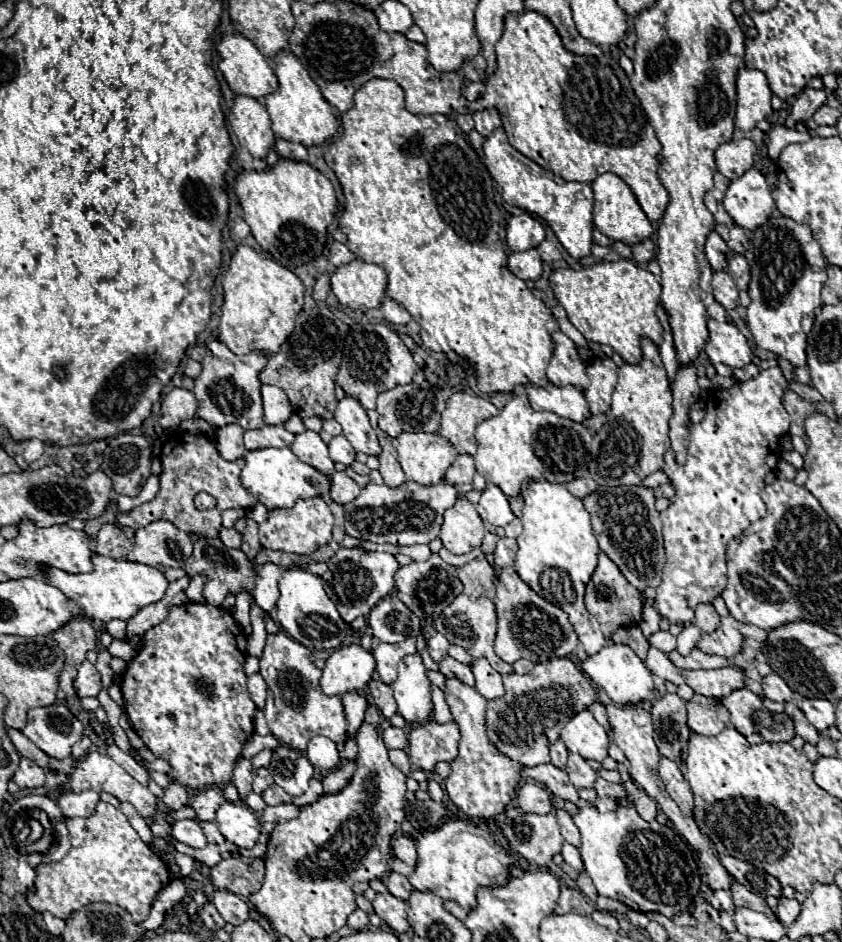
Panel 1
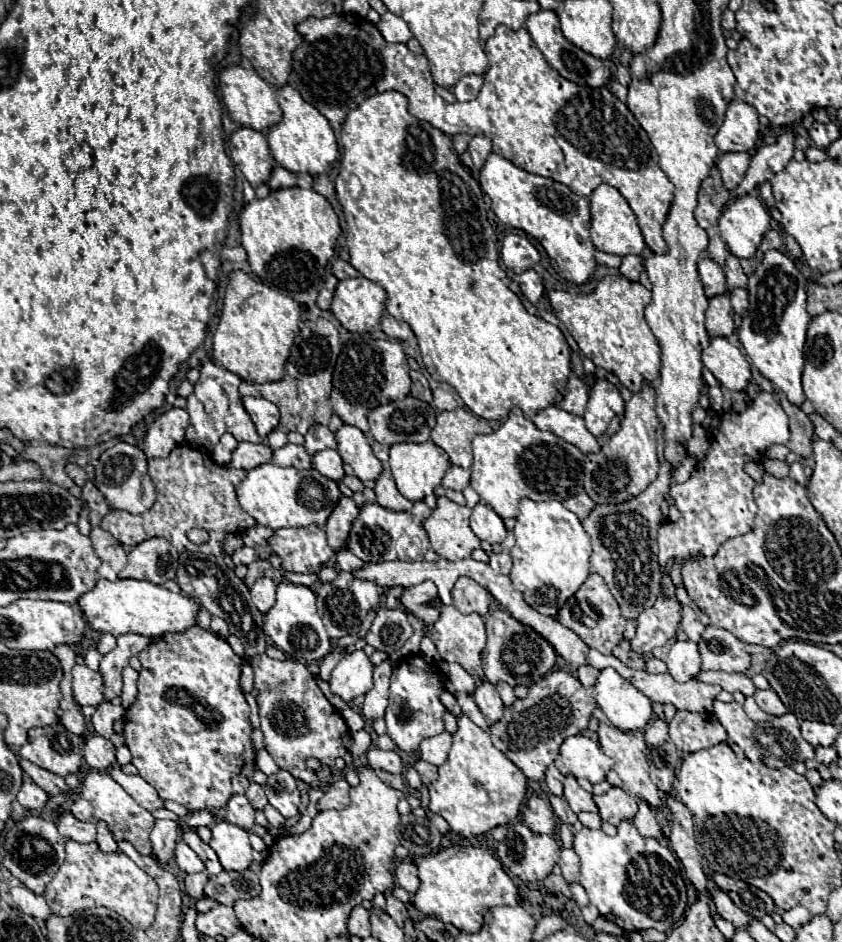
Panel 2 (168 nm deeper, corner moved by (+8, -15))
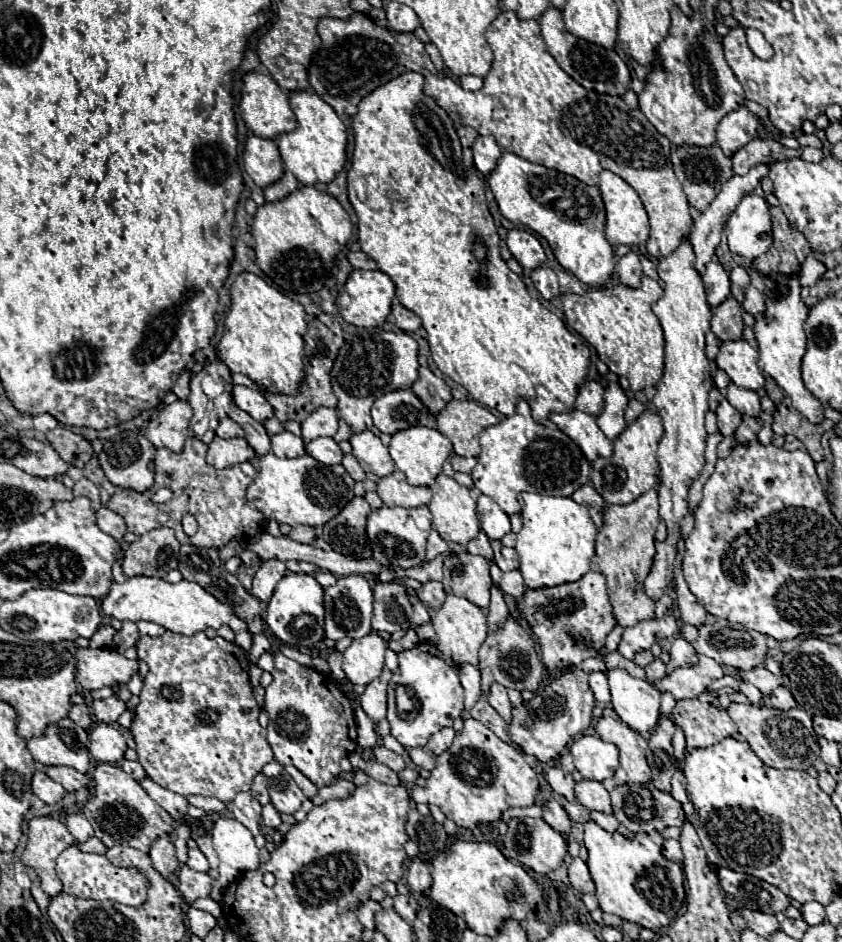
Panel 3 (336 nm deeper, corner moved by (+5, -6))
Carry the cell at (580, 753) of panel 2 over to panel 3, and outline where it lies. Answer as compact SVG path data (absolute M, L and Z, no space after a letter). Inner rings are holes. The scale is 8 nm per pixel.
M582 734L570 744L576 770L586 780L606 780L612 778L618 768L618 748L610 742L604 742L598 736Z

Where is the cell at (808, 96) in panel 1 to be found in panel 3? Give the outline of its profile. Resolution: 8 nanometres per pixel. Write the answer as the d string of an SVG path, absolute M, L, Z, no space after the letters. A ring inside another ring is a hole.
M758 164L758 166L754 166L748 174L744 174L744 176L732 176L724 186L722 186L722 190L718 192L718 196L716 196L716 200L708 206L708 210L706 212L700 212L696 218L694 218L694 232L690 234L690 238L688 238L688 242L692 244L692 248L694 248L694 256L696 256L696 260L694 260L694 266L696 266L696 270L702 274L702 270L706 268L706 264L712 260L712 256L714 256L714 250L716 250L716 246L718 246L718 242L720 242L720 236L722 236L722 230L724 230L724 224L726 224L726 218L736 210L736 206L740 204L740 198L742 196L746 196L748 192L752 192L754 188L758 188L760 186L760 180L768 174L768 164Z

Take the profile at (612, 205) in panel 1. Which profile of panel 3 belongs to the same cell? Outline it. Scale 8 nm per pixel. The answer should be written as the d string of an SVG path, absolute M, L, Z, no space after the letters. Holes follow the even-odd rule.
M610 170L600 172L600 192L606 204L606 238L612 246L636 246L648 240L648 214L630 184Z

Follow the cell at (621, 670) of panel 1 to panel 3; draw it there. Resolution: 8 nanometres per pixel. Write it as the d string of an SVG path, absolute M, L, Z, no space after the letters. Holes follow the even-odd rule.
M608 670L612 708L632 730L646 734L660 718L660 692L626 670Z

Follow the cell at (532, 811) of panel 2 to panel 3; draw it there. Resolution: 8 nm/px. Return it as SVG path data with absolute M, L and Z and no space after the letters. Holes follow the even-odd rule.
M548 800L546 802L546 810L544 810L544 822L550 824L556 832L562 832L562 834L568 834L572 830L572 822L570 822L570 816L566 814L566 810L562 810L562 804L558 800Z

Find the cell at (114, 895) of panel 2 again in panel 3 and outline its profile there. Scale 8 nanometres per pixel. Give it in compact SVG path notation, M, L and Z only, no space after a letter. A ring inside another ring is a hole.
M76 844L60 854L56 872L64 884L64 892L78 898L92 898L92 900L106 898L128 906L140 906L146 900L146 878L138 868L116 868L114 864L110 864L106 856L84 854L78 850Z

